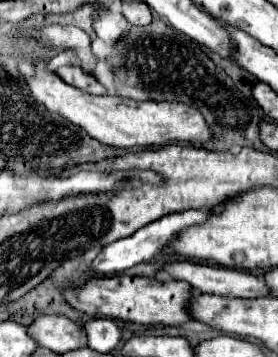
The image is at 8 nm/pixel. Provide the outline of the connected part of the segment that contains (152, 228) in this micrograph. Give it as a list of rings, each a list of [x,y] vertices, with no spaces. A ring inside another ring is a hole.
[[[212,207],[208,211],[204,209],[188,209],[188,211],[180,211],[180,213],[170,213],[170,215],[164,215],[144,227],[140,227],[136,233],[124,237],[124,239],[118,239],[114,241],[112,245],[104,247],[104,251],[92,261],[92,269],[100,275],[112,275],[112,273],[120,273],[120,271],[126,271],[138,263],[144,263],[144,261],[150,261],[154,259],[156,255],[160,255],[164,251],[164,245],[168,245],[168,241],[172,241],[172,237],[176,237],[176,233],[182,233],[184,229],[192,227],[192,225],[200,225],[204,221],[208,221],[208,217],[212,215],[218,215],[222,213],[222,209]]]

